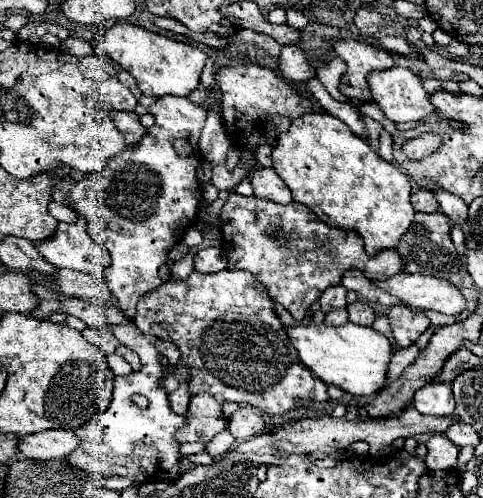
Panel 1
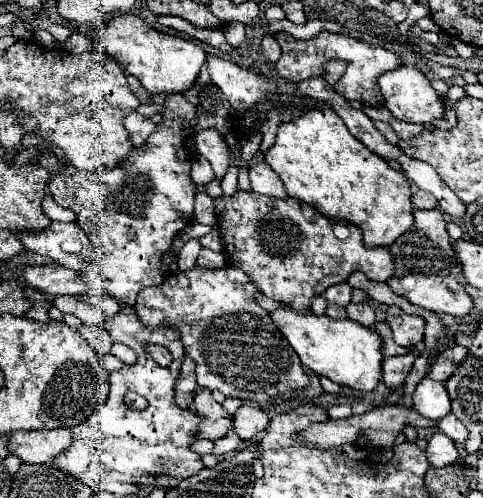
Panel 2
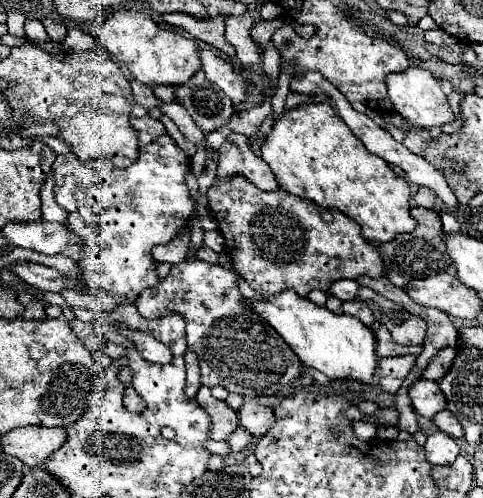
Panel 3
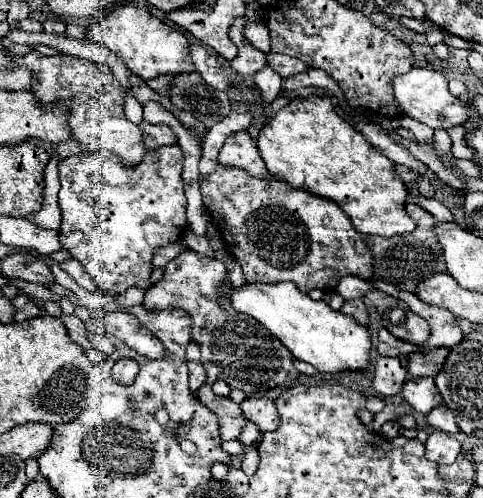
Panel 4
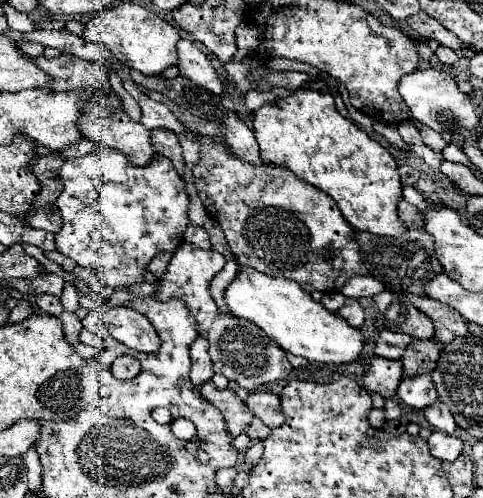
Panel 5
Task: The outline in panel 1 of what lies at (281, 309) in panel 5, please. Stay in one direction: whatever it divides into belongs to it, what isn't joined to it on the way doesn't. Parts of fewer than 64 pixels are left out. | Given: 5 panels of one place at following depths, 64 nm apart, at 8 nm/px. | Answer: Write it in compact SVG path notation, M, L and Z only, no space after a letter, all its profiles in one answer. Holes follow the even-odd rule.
M310 322L308 326L286 328L294 348L304 366L308 366L324 384L332 384L354 396L370 396L380 392L386 386L388 362L392 356L390 340L368 326L356 326L352 322L344 326L316 326Z

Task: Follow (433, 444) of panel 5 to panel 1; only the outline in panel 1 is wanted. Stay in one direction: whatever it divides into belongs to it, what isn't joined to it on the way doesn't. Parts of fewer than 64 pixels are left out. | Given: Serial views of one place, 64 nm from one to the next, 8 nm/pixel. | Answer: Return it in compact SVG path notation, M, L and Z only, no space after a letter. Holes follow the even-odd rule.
M432 436L428 440L428 456L426 466L428 470L454 470L458 448L446 436Z

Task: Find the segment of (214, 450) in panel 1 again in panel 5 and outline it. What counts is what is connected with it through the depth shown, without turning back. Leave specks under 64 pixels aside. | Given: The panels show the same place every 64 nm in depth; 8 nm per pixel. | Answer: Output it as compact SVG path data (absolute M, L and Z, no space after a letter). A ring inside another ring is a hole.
M252 420L250 422L250 426L246 428L246 434L248 434L248 438L252 438L252 440L264 440L264 438L268 438L270 436L270 428L266 426L266 424L260 424L260 420Z

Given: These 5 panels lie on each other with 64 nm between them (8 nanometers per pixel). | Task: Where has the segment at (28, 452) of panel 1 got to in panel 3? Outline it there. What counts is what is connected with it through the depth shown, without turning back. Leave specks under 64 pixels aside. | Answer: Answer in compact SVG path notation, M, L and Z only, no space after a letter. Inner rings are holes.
M16 428L2 436L6 454L20 458L26 466L44 464L44 460L64 446L68 434L64 428Z

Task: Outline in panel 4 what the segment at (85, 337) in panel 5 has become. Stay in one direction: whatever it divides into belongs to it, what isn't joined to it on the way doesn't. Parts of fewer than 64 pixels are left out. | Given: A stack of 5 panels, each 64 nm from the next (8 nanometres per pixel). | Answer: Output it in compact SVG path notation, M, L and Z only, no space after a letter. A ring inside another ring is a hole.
M90 334L90 340L92 340L92 344L98 348L98 350L102 350L106 356L110 356L112 352L114 352L114 344L106 338L106 336L98 336L98 334Z

